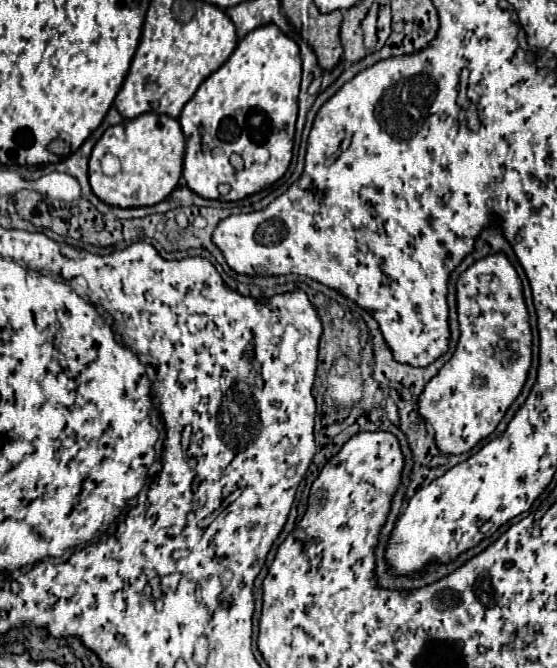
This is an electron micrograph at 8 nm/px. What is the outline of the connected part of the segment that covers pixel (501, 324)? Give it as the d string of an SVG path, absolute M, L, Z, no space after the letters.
M503 252L485 256L471 264L457 282L457 312L461 324L461 338L451 360L429 380L419 398L419 412L435 430L437 446L447 454L463 454L485 440L503 420L507 408L521 394L531 368L531 326L523 298L523 286L517 270Z

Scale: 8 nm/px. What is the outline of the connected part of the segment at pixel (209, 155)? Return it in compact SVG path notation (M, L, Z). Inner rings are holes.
M267 24L265 28L255 28L245 36L229 60L215 70L193 98L185 104L179 114L179 122L185 134L185 164L183 176L187 186L203 198L213 200L241 200L245 196L257 194L263 188L277 182L289 168L291 150L293 150L293 134L295 134L295 120L297 120L297 94L301 82L301 56L299 46L295 40L285 36L275 24ZM265 148L269 158L265 162L255 160L255 150ZM237 152L245 168L243 172L235 172L229 164L229 156Z

